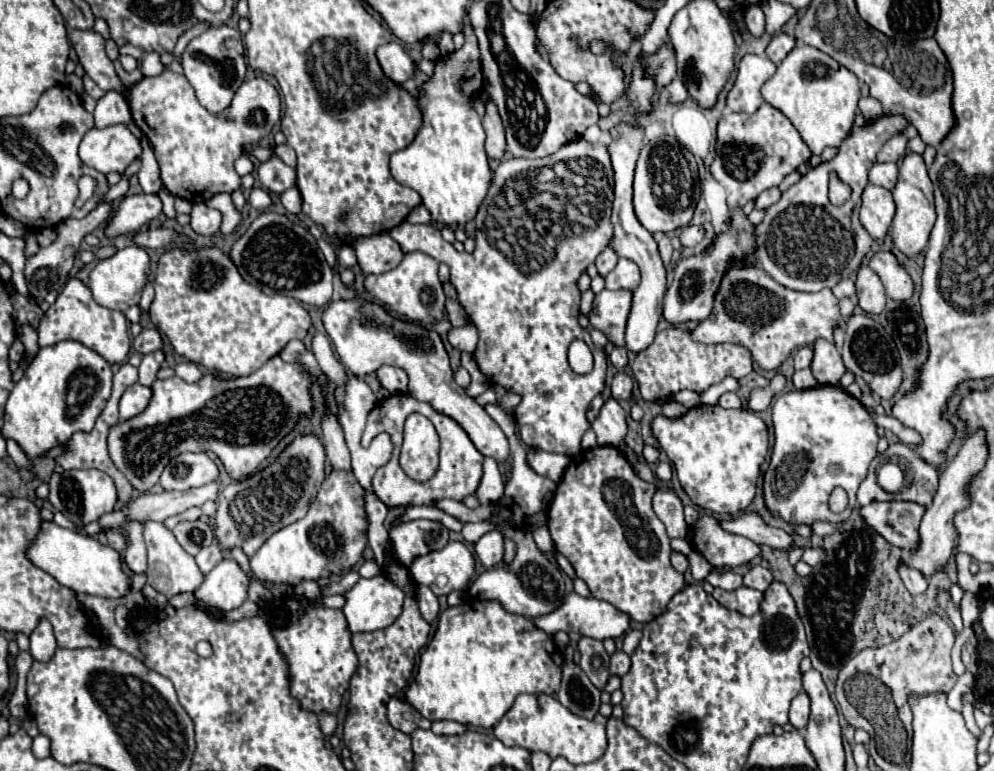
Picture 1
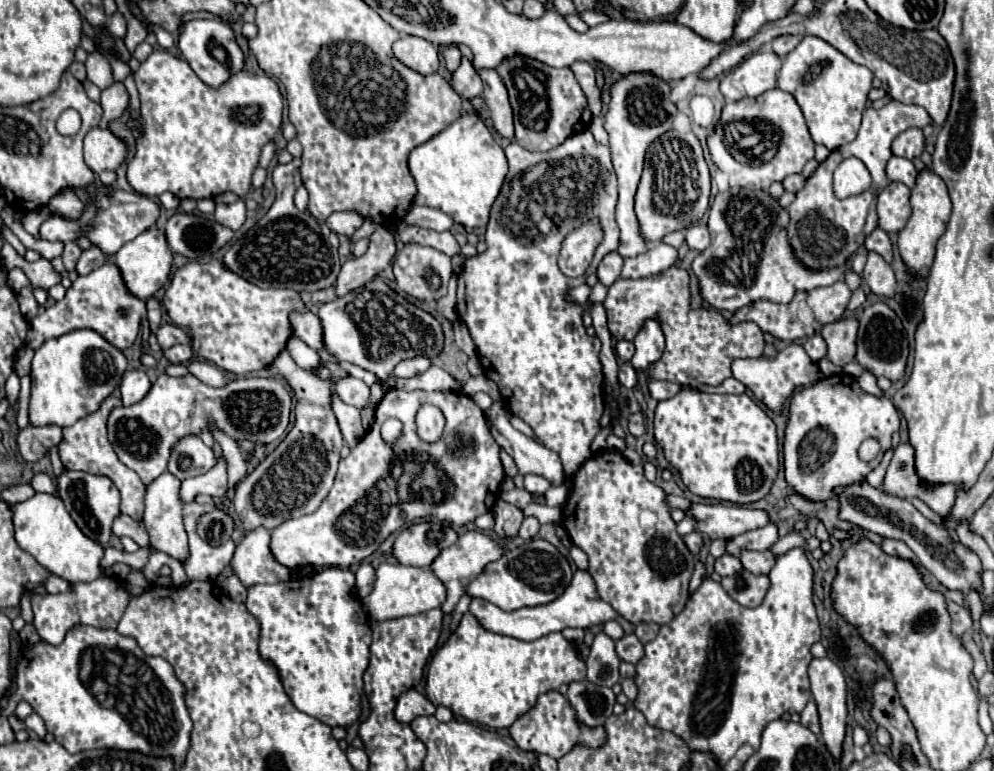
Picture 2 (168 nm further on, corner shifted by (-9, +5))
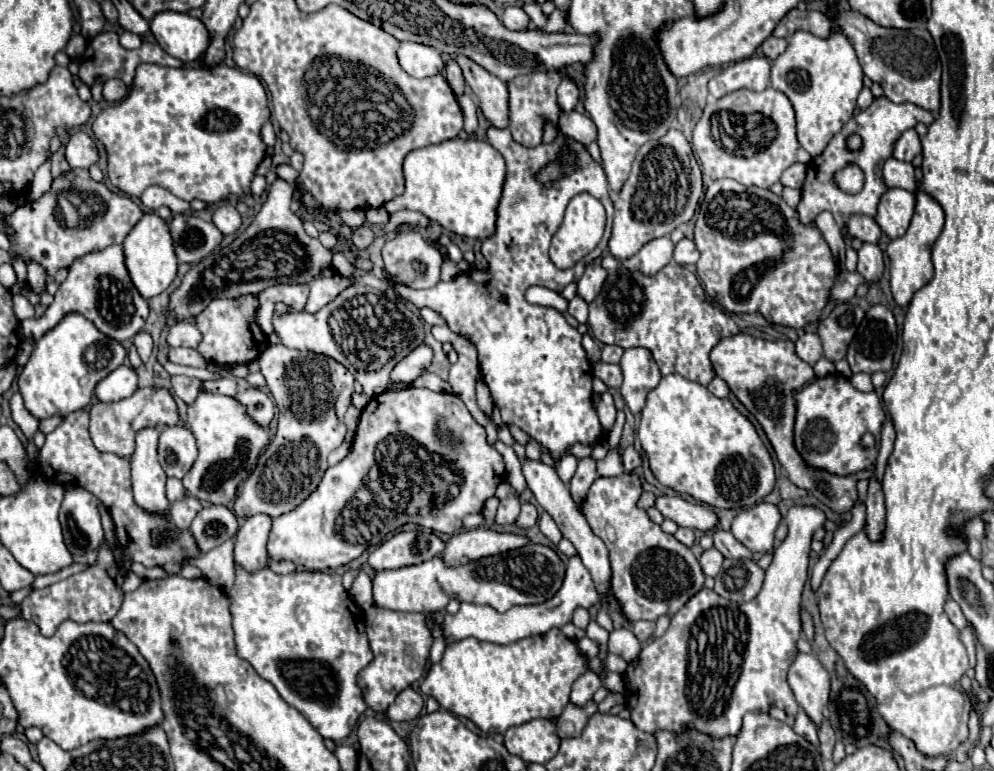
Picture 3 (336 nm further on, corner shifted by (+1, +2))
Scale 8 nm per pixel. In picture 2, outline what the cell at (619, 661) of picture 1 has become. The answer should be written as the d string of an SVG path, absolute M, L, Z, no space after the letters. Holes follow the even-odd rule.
M634 633L630 635L624 635L620 641L616 641L616 653L622 661L628 661L628 663L638 663L642 659L642 643L638 641L638 637Z

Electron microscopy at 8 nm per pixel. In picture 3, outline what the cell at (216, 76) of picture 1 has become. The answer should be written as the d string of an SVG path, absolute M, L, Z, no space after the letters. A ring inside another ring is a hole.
M158 12L150 20L150 32L164 52L182 62L196 62L208 48L204 24L182 12Z

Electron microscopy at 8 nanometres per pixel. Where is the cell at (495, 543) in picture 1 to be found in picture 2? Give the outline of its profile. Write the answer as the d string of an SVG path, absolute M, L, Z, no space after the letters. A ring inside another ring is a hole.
M498 499L494 503L493 510L496 511L496 525L494 525L494 533L500 541L504 539L512 539L518 535L520 523L524 519L522 511L502 499Z

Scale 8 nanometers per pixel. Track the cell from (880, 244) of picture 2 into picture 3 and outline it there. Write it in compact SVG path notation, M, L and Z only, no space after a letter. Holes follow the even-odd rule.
M852 214L848 218L848 232L850 232L850 236L860 238L862 242L872 242L872 244L878 244L880 234L882 234L876 220L872 216L864 216L864 214Z

